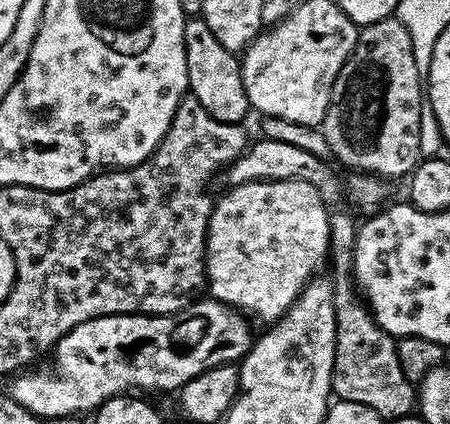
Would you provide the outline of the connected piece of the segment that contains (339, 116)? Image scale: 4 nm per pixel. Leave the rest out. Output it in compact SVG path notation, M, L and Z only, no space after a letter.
M397 17L379 20L364 26L351 56L337 73L331 90L331 103L321 124L331 155L339 158L355 173L377 175L388 181L410 176L419 166L419 138L421 137L421 101L425 97L424 76L417 73L417 61L413 61L413 41L409 29L401 25Z

